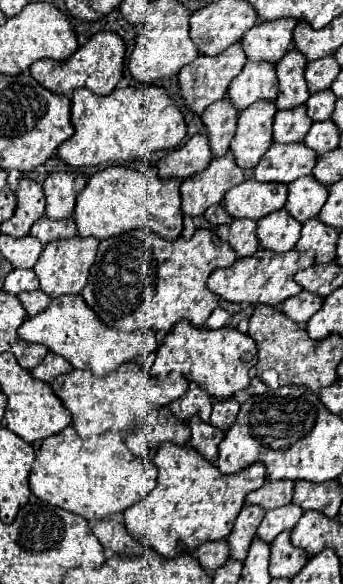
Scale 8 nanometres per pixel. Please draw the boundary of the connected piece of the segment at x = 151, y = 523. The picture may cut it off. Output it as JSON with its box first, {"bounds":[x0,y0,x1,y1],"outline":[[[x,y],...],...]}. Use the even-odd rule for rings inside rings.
{"bounds":[124,445,266,557],"outline":[[[162,445],[154,455],[154,463],[158,467],[156,487],[144,501],[136,501],[136,505],[124,511],[124,525],[134,537],[162,557],[176,557],[178,543],[184,543],[184,547],[192,551],[204,541],[228,537],[244,505],[244,497],[266,483],[264,463],[224,475],[214,463],[206,461],[188,445]]]}

